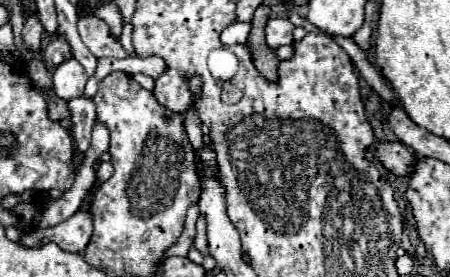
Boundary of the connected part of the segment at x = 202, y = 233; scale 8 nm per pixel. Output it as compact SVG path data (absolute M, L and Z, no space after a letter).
M198 214L198 222L196 222L196 238L194 238L194 246L208 256L208 240L206 240L206 230L204 230L204 214Z

